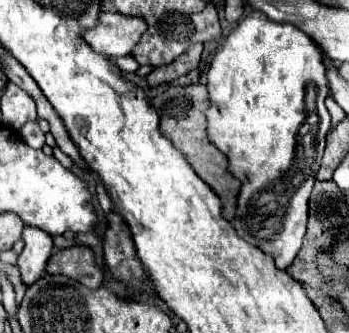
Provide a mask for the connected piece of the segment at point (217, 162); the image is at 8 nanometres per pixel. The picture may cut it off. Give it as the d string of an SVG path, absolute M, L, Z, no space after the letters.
M204 84L168 86L166 92L158 94L152 100L152 106L160 114L160 130L162 130L162 134L166 134L166 138L170 138L174 142L174 146L186 154L186 158L190 160L190 164L196 170L196 174L206 184L210 184L210 188L222 198L224 216L226 216L226 220L232 220L234 214L236 214L238 190L240 190L242 182L238 182L238 178L234 178L230 174L226 154L216 150L216 146L212 146L210 140L206 138L206 110L210 108L208 88Z

